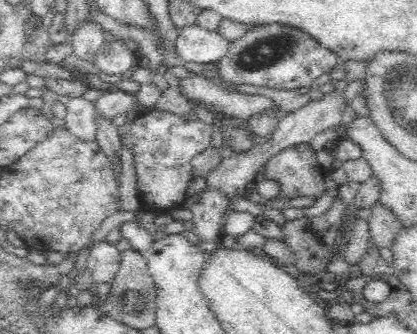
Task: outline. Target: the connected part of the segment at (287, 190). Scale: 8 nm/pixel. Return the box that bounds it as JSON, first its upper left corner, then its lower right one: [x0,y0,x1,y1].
[265,144,325,199]

